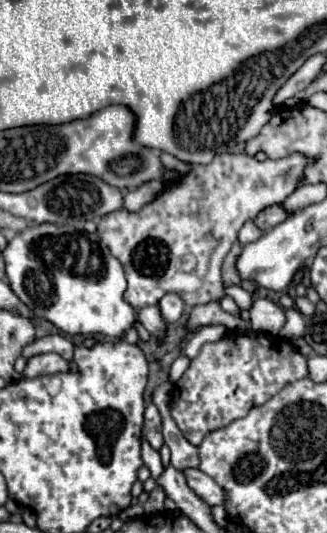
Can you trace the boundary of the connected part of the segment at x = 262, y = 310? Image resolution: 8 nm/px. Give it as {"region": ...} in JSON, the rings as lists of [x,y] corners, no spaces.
{"region":[[[253,300],[251,306],[251,326],[257,332],[257,326],[269,326],[269,324],[285,324],[283,308],[269,302],[269,300]]]}

